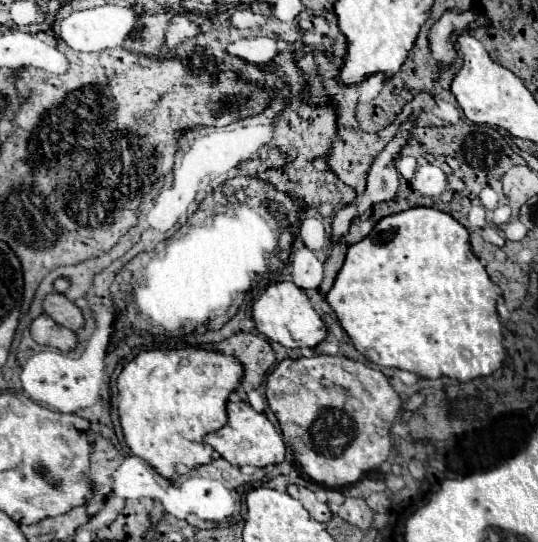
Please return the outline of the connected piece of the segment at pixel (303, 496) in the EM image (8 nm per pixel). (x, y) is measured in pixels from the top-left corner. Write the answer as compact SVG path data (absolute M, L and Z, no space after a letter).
M290 484L290 486L288 486L288 494L290 494L292 498L300 500L302 506L310 512L310 516L316 518L318 522L328 522L328 520L332 518L332 512L330 512L328 504L326 504L326 502L320 502L312 490L308 490L308 488L304 488L304 486Z

